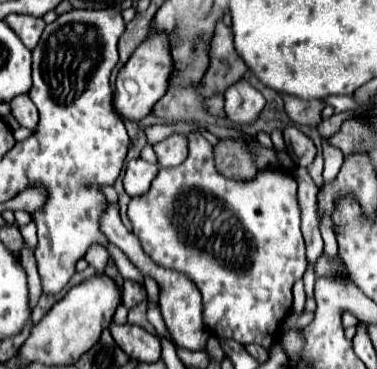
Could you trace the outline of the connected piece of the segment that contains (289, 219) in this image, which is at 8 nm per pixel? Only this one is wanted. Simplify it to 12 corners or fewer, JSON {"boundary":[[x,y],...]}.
{"boundary":[[188,133],[128,217],[204,325],[272,347],[306,271],[298,183]]}

